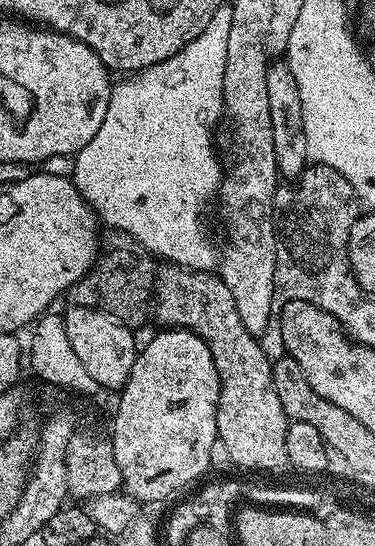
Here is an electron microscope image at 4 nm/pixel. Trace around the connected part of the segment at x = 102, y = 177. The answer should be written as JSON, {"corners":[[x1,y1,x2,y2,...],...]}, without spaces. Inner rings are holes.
{"corners":[[212,28,203,31,200,39,187,43,178,53,171,55,171,59,163,59,163,63,155,63,151,67,140,70,132,75,126,76,124,79,118,80,113,85,111,91,111,99,108,100,107,114,103,119,103,124,99,127,99,131,95,133,90,143,83,147,73,159,75,163,73,173,71,172,71,180,76,186,80,194,92,208,98,218,108,228,122,230,124,233,136,238,138,242,150,253,157,256,160,260,169,262,170,264,183,266,196,272,208,272,212,270,219,259,219,251,214,247,211,240,207,239,207,235,201,223,201,213,205,207,214,200,216,193,220,190,221,179,223,176,223,161,217,157,215,145,213,143,213,128,217,124,222,124,223,114,225,111,225,100,223,99,223,75,227,67,227,55,223,51,213,53,213,49,209,45,204,45,215,35]]}

